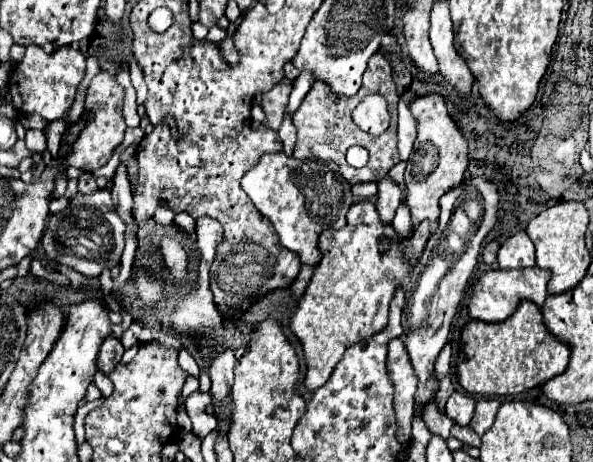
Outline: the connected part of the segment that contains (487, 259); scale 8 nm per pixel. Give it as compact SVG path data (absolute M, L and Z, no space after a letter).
M493 240L487 242L485 248L483 248L483 252L481 252L481 260L485 264L493 264L497 260L497 250L499 250L499 244L497 242L493 242Z

